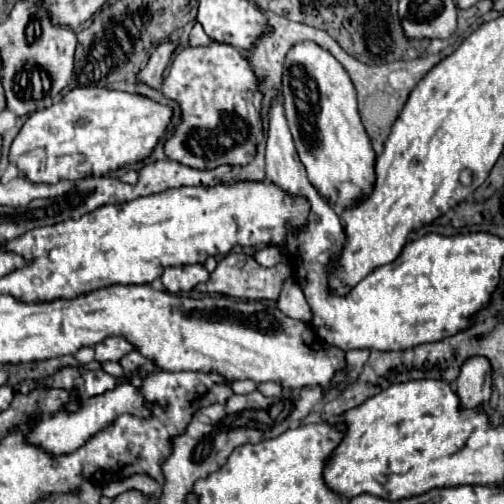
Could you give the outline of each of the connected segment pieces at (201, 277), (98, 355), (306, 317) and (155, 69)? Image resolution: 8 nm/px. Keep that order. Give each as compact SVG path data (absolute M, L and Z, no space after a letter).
M201 263L195 265L181 265L181 267L167 267L161 275L163 287L169 293L191 291L197 283L205 283L209 279L207 269Z
M107 337L93 347L95 361L99 363L119 361L123 355L127 355L127 351L133 351L133 349L135 347L131 347L131 343L127 343L123 337Z
M287 279L287 283L281 289L281 295L279 295L277 303L279 303L279 309L285 315L289 315L293 319L301 319L305 323L311 321L311 311L309 311L309 305L305 301L305 295L293 279Z
M161 43L157 45L155 53L151 55L149 63L135 75L135 83L145 83L153 89L159 89L161 87L161 81L163 81L163 71L171 59L171 53L175 51L175 45L173 43Z

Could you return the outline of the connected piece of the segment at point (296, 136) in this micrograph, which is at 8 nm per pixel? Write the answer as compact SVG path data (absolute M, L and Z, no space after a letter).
M299 43L299 47L293 47L287 53L281 93L293 143L297 147L299 161L307 171L309 183L329 203L343 205L345 209L361 203L375 185L375 151L357 111L355 87L351 79L347 79L347 71L343 71L343 65L333 55L327 55L327 51L323 51L317 43Z

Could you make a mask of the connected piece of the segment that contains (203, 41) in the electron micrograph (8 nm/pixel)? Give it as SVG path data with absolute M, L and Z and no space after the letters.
M196 22L193 26L188 40L192 47L199 47L199 45L207 45L207 43L211 43L211 39L207 37L207 33L205 33L199 22Z

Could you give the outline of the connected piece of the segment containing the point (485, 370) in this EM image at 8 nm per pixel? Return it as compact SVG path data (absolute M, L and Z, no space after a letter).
M471 357L457 377L459 409L487 407L491 397L491 363L483 357Z

